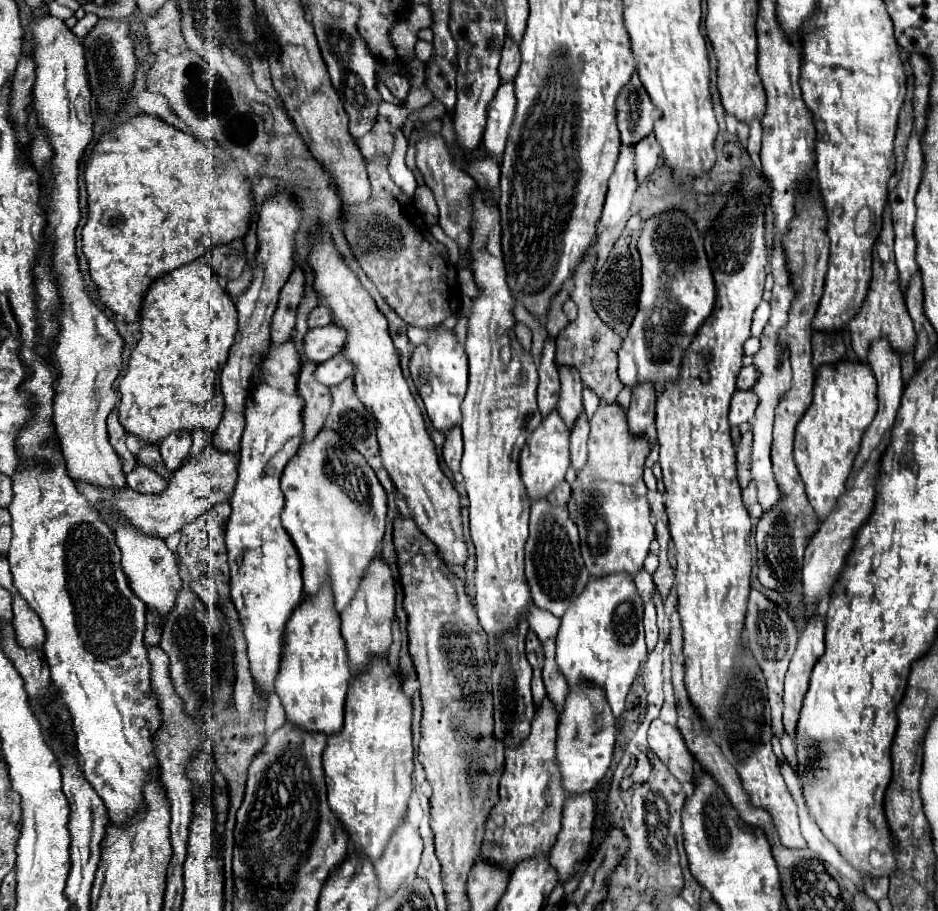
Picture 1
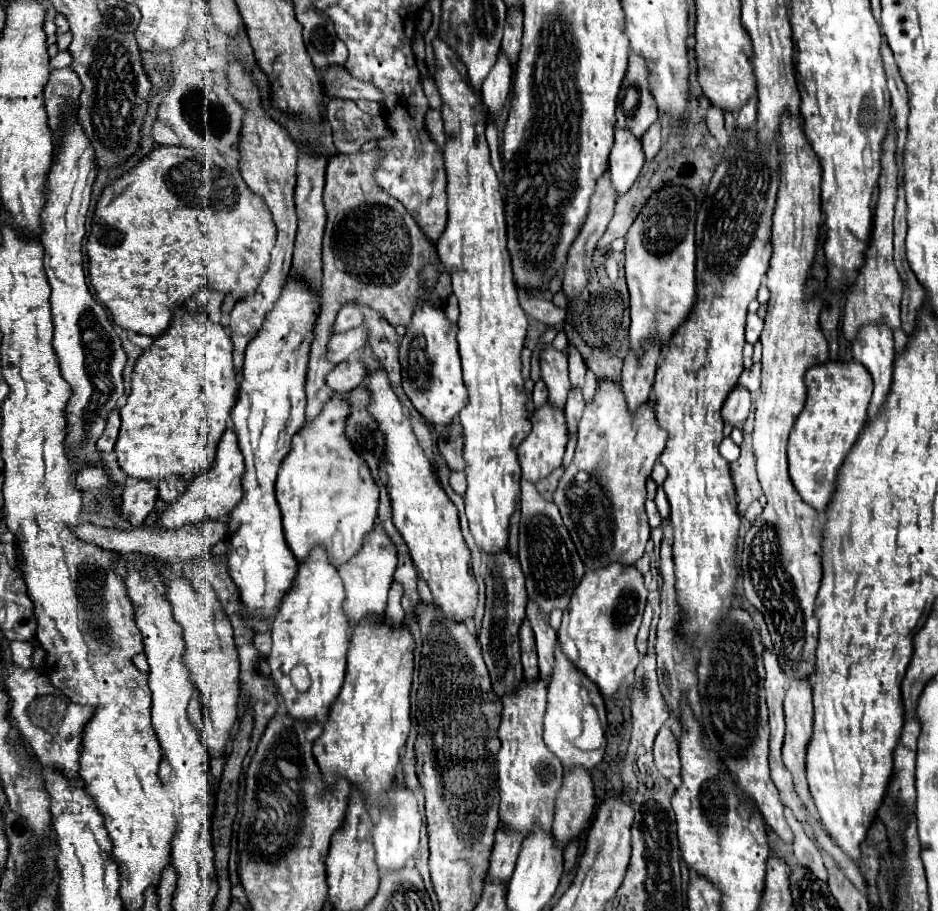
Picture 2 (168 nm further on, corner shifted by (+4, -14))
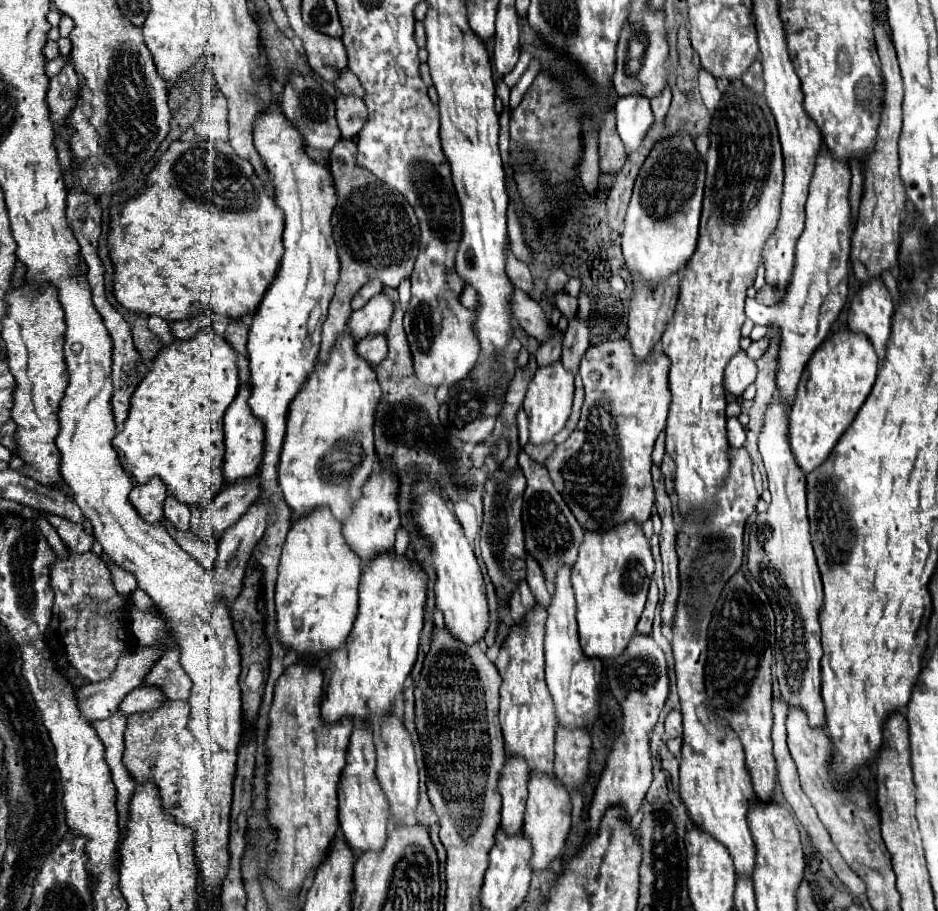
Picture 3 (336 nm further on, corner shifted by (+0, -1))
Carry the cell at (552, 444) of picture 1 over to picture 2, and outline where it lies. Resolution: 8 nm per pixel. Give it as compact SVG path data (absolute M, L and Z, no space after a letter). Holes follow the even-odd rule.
M550 402L536 408L530 416L530 422L532 422L532 430L518 446L518 458L522 466L522 478L526 478L528 482L536 482L540 478L546 478L552 470L556 470L562 464L564 448L568 442L568 428L564 420L564 410Z

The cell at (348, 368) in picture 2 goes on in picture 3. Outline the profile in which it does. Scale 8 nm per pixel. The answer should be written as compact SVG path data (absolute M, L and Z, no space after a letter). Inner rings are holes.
M368 335L364 339L360 339L356 343L356 353L368 361L370 365L378 365L386 353L388 353L388 345L386 345L386 335Z

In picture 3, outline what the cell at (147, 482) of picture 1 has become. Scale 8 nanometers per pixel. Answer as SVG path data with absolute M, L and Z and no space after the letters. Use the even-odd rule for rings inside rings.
M152 477L146 485L136 483L130 491L130 503L148 523L154 523L164 515L162 511L164 497L166 497L166 485L158 477Z

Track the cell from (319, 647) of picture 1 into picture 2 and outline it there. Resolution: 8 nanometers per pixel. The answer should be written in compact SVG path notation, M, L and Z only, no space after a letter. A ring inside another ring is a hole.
M316 546L304 562L298 562L292 588L282 596L278 612L272 622L272 650L268 664L272 680L282 694L282 702L290 716L302 720L326 722L332 700L336 700L346 672L346 650L350 622L342 610L344 584L338 576L336 566L330 564L328 554L322 546ZM294 666L306 666L310 674L310 688L300 692L290 682L290 670Z

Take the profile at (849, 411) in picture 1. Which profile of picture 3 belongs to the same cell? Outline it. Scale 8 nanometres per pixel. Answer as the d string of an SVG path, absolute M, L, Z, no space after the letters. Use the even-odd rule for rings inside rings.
M850 329L832 333L808 361L794 405L790 411L790 445L804 473L820 467L832 453L840 435L852 425L856 413L864 405L878 375L878 357L868 339Z

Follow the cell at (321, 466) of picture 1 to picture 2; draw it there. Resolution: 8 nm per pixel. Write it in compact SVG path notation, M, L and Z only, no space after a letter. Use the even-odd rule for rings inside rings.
M330 398L320 414L292 438L292 448L278 470L276 498L282 510L284 536L296 560L304 560L314 546L324 544L330 562L340 566L358 552L364 534L376 524L378 486L368 464L346 436L348 412L350 402L346 398Z

